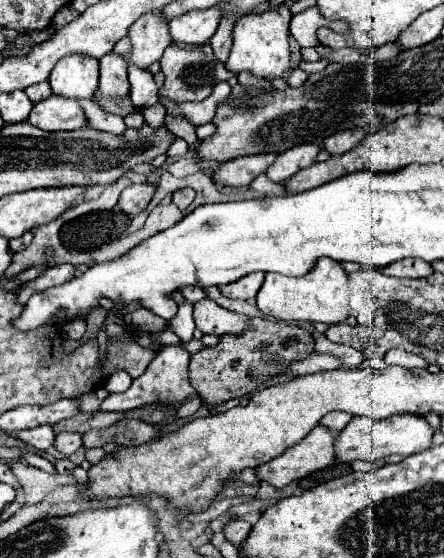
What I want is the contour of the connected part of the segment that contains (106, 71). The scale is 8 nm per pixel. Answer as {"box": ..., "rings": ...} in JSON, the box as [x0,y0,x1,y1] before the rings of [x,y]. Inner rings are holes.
{"box":[100,52,130,96],"rings":[[[108,52],[100,58],[100,92],[104,96],[126,96],[130,90],[126,60],[120,54]]]}

